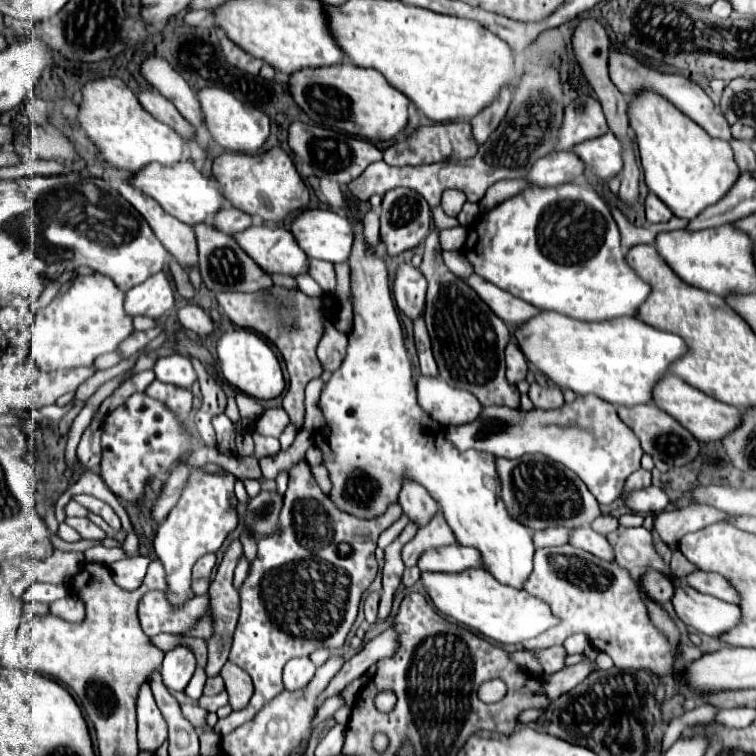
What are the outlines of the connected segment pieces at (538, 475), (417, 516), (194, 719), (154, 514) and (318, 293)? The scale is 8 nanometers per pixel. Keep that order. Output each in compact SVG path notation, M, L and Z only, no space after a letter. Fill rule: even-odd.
M525 454L517 460L497 458L497 470L503 482L503 498L509 514L531 530L549 526L589 526L601 514L599 502L587 490L583 480L573 470L565 468L545 454Z
M405 482L403 490L399 494L399 504L403 508L403 514L409 518L409 522L421 526L427 526L437 514L437 504L427 494L427 490L415 482Z
M195 702L193 704L183 704L181 712L193 726L203 726L205 724L205 714L207 712L199 704L195 704Z
M177 464L177 466L171 470L169 478L167 478L165 484L163 484L161 494L157 496L157 500L155 500L153 508L151 508L151 518L153 518L157 524L159 524L159 522L169 514L169 510L177 504L179 494L181 494L181 490L183 490L183 486L185 486L185 482L187 482L187 478L189 478L189 472L191 472L191 470L189 470L185 464Z
M299 276L297 278L297 284L299 284L299 290L303 292L303 294L307 294L309 298L323 298L325 296L325 292L323 292L323 288L311 278L311 276Z

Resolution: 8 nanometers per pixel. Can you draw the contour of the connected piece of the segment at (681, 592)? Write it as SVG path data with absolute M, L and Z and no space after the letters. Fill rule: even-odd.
M677 580L677 592L673 596L673 606L677 616L701 634L719 638L733 628L737 628L741 618L741 608L737 604L723 602L715 596L701 594L693 590L685 580Z

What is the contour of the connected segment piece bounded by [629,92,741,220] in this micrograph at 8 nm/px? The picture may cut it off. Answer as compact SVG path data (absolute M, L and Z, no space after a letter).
M643 92L629 104L629 122L637 134L645 184L677 218L693 220L707 206L717 204L741 176L729 142L711 138L701 126L655 92Z

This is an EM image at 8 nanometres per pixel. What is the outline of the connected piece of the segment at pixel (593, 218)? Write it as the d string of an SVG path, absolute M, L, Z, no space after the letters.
M561 184L553 188L527 188L513 198L485 212L467 234L463 254L475 272L511 292L513 296L537 306L567 314L577 320L611 320L621 316L639 318L639 308L647 302L651 286L627 264L621 250L621 234L605 200L591 188L579 184Z

